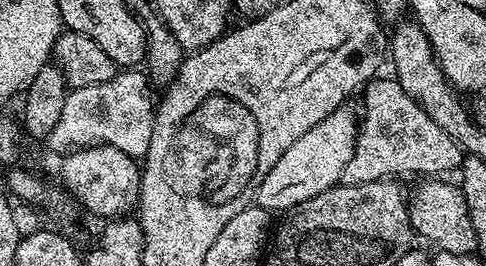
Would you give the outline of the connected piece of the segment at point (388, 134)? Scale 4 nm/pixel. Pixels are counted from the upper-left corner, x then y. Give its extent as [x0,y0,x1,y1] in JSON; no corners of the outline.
[341,77,464,186]

